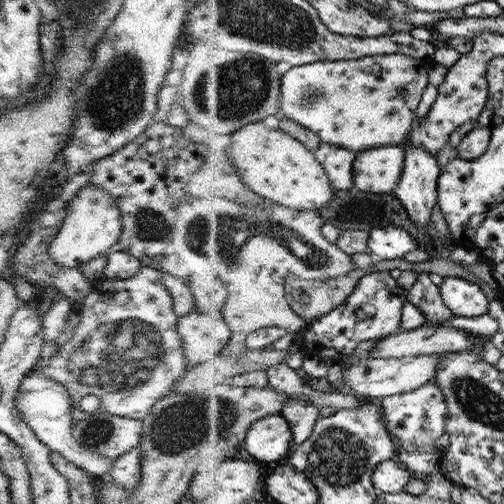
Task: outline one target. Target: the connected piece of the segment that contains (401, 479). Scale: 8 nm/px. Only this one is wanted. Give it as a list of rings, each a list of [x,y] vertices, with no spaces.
[[[399,457],[387,460],[375,472],[375,486],[380,492],[406,492],[416,474]]]

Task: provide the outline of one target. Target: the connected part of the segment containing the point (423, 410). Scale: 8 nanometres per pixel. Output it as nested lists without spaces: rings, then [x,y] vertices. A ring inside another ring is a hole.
[[[426,384],[413,392],[404,392],[395,396],[386,396],[379,401],[383,406],[383,418],[392,437],[399,447],[416,452],[440,452],[438,440],[447,433],[449,410],[445,395],[435,384]]]

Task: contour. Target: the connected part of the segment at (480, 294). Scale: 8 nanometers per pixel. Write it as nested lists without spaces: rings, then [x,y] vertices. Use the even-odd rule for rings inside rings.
[[[456,276],[444,277],[441,284],[444,300],[456,316],[480,316],[491,310],[488,288],[480,280],[466,280]]]

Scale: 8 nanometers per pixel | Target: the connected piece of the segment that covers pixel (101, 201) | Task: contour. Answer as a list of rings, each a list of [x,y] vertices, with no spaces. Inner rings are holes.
[[[90,182],[81,187],[67,205],[66,218],[48,248],[54,263],[62,267],[79,268],[118,244],[123,227],[122,219],[118,203],[108,191]]]

